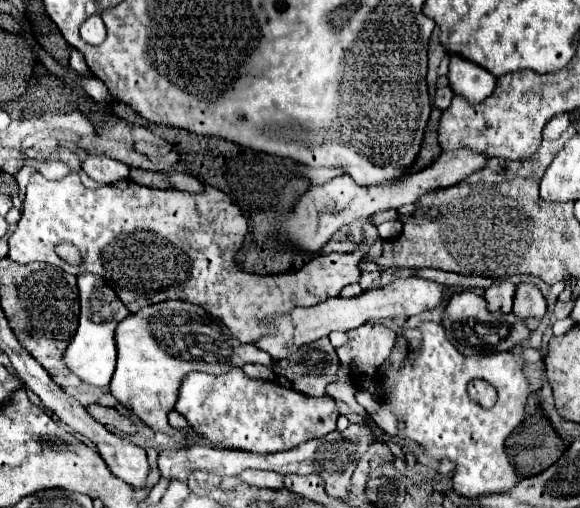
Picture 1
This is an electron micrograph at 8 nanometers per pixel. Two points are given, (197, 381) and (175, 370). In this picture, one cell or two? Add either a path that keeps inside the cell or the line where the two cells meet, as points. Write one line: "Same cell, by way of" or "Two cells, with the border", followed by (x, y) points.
Two cells, with the border (174, 409), (180, 382), (190, 372), (198, 371), (220, 375), (229, 372), (232, 368), (240, 367)

